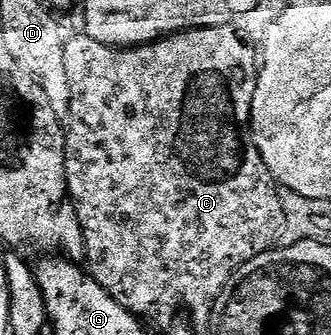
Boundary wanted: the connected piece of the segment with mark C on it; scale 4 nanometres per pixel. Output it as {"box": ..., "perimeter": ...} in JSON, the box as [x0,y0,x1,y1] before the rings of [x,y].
{"box":[65,25,284,318],"perimeter":[[[234,25],[203,26],[200,30],[184,30],[164,36],[158,42],[145,46],[120,48],[106,46],[93,40],[86,32],[76,38],[68,37],[65,48],[65,76],[69,76],[69,119],[65,126],[67,135],[67,192],[75,205],[77,220],[85,236],[85,266],[92,278],[136,318],[171,318],[182,306],[188,306],[197,317],[208,317],[213,303],[231,277],[249,260],[264,254],[276,245],[280,230],[284,226],[283,205],[279,199],[280,187],[266,167],[265,160],[251,138],[251,113],[253,112],[254,90],[257,88],[260,59]]]}

